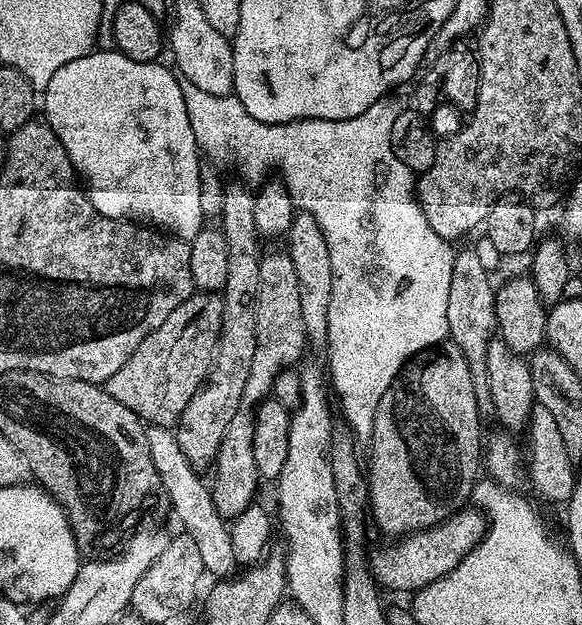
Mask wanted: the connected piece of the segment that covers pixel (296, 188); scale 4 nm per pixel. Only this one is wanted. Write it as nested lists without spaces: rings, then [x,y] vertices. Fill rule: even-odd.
[[[179,78],[179,83],[195,142],[210,161],[223,168],[236,166],[238,177],[247,184],[262,183],[272,166],[279,170],[278,177],[286,184],[296,211],[313,216],[321,224],[333,268],[333,296],[329,300],[329,332],[325,343],[329,384],[334,401],[337,406],[339,401],[343,409],[346,429],[356,439],[370,439],[373,416],[383,393],[412,359],[448,341],[449,280],[453,280],[453,260],[457,253],[448,239],[437,236],[429,228],[429,220],[425,220],[415,197],[416,175],[393,152],[393,120],[397,120],[401,103],[395,96],[388,96],[377,99],[361,116],[349,120],[306,118],[285,124],[265,124],[249,116],[245,104],[234,93],[209,96],[209,92],[201,92],[189,80]]]

